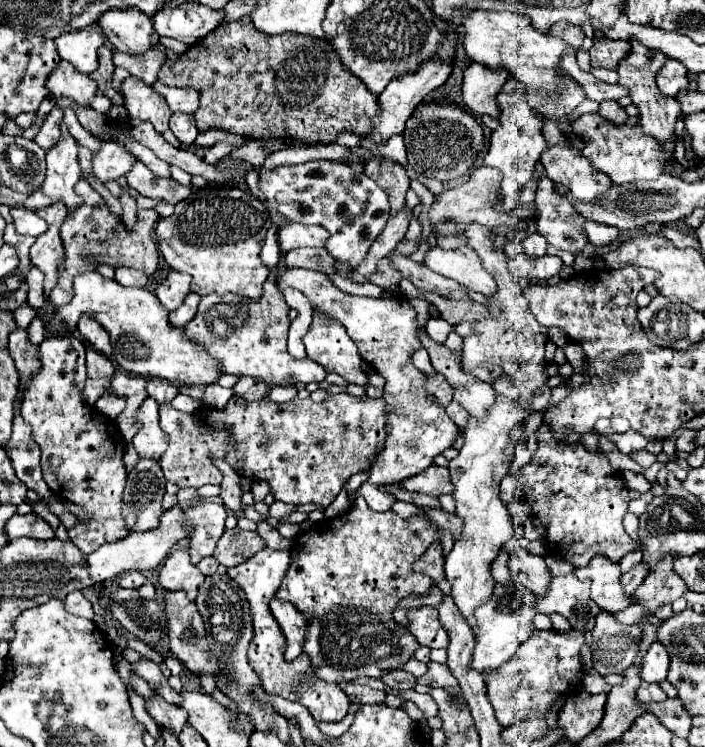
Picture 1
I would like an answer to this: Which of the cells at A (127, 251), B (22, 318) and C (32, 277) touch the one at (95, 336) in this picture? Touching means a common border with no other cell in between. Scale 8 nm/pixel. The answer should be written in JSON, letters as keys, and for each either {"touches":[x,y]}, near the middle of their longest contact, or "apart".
{"A":"apart","B":"apart","C":"apart"}

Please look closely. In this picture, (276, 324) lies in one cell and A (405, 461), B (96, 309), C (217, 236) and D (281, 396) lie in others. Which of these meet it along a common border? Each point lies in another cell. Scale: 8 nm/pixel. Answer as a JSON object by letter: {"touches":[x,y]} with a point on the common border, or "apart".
{"A":{"touches":[277,285]},"B":{"touches":[203,350]},"C":{"touches":[238,294]},"D":{"touches":[283,386]}}

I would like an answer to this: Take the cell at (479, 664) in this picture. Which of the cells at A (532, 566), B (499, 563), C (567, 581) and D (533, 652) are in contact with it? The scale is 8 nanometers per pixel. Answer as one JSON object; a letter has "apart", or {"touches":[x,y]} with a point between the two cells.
{"A":{"touches":[524,585]},"B":{"touches":[503,582]},"C":{"touches":[533,605]},"D":{"touches":[513,655]}}

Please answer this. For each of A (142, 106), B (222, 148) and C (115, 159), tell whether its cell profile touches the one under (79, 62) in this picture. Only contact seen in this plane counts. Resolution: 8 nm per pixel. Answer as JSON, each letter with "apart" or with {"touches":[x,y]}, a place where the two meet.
{"A":"apart","B":"apart","C":"apart"}

